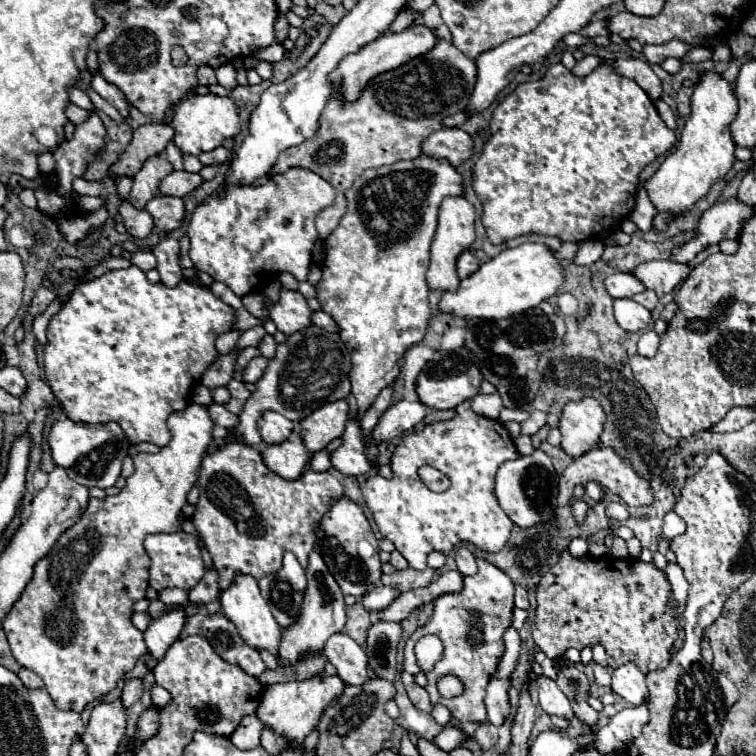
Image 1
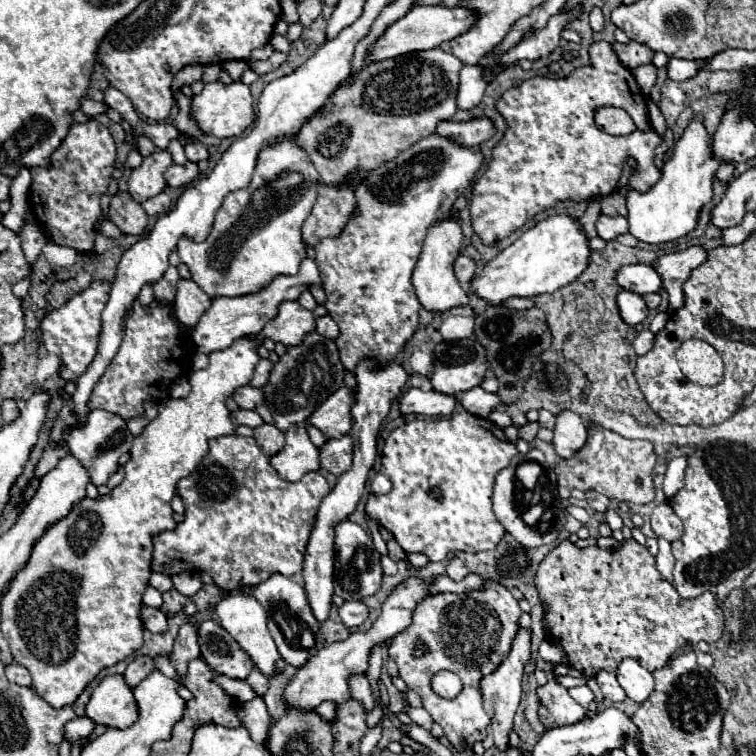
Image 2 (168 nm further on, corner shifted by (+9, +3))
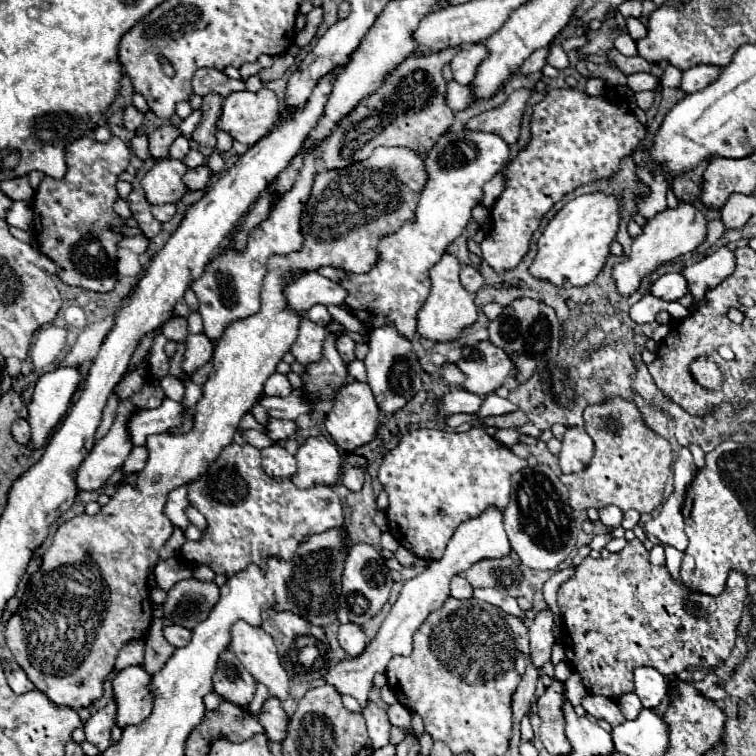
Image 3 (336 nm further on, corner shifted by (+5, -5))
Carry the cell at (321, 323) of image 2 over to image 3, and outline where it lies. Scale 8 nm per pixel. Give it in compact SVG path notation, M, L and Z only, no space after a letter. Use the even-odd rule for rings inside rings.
M338 336L336 338L336 350L340 352L342 360L348 364L354 360L354 340L348 336Z

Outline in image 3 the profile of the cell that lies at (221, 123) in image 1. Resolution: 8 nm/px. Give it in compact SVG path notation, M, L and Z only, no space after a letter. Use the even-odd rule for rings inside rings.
M272 90L232 92L224 98L216 130L230 134L240 144L252 146L266 136L280 112L280 100Z

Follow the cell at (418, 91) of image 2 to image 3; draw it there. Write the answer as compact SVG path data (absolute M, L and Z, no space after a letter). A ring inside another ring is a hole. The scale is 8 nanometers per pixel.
M454 48L440 50L430 56L410 56L398 64L384 80L382 86L364 98L326 138L322 146L322 162L326 170L346 168L354 162L366 160L376 146L410 148L416 154L426 154L432 144L448 132L454 122L454 112L446 106L446 80L442 66L452 60Z

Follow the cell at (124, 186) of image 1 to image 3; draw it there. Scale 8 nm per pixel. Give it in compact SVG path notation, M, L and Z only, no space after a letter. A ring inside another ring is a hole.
M164 124L162 128L154 130L152 134L148 134L148 150L150 150L150 156L154 160L164 160L168 156L168 148L170 144L178 138L180 130L176 126L170 126L170 124Z

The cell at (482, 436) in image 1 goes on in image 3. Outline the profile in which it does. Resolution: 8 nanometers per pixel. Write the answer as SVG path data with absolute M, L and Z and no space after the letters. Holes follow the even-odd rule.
M470 428L468 432L444 432L444 430L412 430L392 448L378 470L378 480L384 486L390 506L386 510L388 530L390 534L414 556L426 558L428 562L442 558L448 540L460 522L478 518L490 506L498 506L498 510L506 508L510 498L510 476L522 468L526 468L526 460L518 458L510 448L500 444L496 438L488 436L480 428Z

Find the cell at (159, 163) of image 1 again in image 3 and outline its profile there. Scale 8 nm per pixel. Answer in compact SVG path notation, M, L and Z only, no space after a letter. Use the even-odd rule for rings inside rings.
M166 158L156 162L140 182L146 194L146 200L150 204L180 200L186 194L186 186L182 182L184 174L186 174L186 166L180 160Z

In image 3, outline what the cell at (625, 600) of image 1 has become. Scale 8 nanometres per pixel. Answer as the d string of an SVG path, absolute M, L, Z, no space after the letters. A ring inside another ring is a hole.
M638 538L628 542L622 552L610 554L608 558L586 556L558 590L558 608L566 628L566 660L572 670L582 676L590 694L602 694L608 698L632 692L632 672L638 666L656 668L664 676L678 674L688 666L722 666L734 648L736 626L746 598L746 582L746 576L740 572L730 572L720 596L696 594L682 584L676 584L664 566L650 564L648 550Z

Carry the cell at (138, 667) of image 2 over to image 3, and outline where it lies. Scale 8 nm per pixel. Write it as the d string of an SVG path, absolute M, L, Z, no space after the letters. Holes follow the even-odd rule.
M154 618L152 626L148 630L146 636L146 650L144 650L144 662L142 668L154 676L158 670L162 670L162 666L166 664L166 660L174 654L174 646L168 644L168 640L162 636L162 620Z

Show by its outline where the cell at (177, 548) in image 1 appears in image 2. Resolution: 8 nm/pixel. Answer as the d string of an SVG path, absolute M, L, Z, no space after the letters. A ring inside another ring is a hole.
M232 434L210 440L208 454L192 476L178 482L178 492L186 506L184 522L178 524L178 530L164 532L154 538L152 570L166 574L178 574L182 570L204 570L214 578L219 589L236 590L240 584L256 586L258 582L268 580L272 574L294 576L302 570L302 554L306 550L310 530L314 528L318 506L330 492L330 486L320 472L308 472L298 482L282 480L272 468L270 458L258 450L254 438ZM184 550L188 550L188 566L182 556Z

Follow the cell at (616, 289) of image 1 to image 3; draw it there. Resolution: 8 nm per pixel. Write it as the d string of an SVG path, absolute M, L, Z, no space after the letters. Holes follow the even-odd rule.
M664 274L660 278L656 278L650 286L650 294L654 294L656 298L662 298L664 302L672 302L672 300L680 300L682 296L688 294L686 288L686 280L682 278L682 274Z

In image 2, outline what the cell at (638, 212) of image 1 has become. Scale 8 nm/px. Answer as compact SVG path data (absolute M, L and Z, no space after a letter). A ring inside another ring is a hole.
M600 214L598 222L596 222L596 230L598 230L598 236L600 236L600 238L604 238L604 240L614 240L616 236L628 232L628 220L622 218L622 216L608 218L608 216L602 216L602 214Z

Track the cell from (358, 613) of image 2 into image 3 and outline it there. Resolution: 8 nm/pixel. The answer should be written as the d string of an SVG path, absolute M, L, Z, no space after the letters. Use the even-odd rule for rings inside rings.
M346 622L346 624L340 626L338 640L340 640L342 648L350 656L358 656L364 650L364 646L366 646L366 634L364 634L364 630L362 630L360 624L354 624L354 622Z

